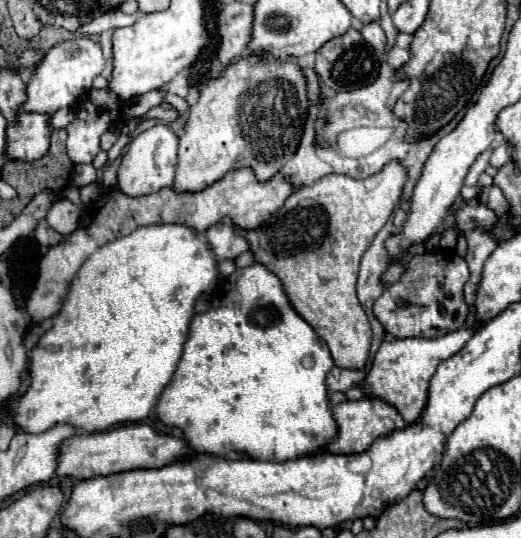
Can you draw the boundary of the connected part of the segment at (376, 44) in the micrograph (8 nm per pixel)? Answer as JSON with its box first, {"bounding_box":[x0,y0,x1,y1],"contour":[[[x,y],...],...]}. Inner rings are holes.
{"bounding_box":[360,21,386,53],"contour":[[[370,21],[370,23],[366,23],[366,25],[360,29],[360,33],[362,33],[362,37],[364,37],[364,39],[366,39],[378,53],[384,51],[386,37],[384,37],[384,31],[382,31],[382,27],[378,25],[378,21]]]}

